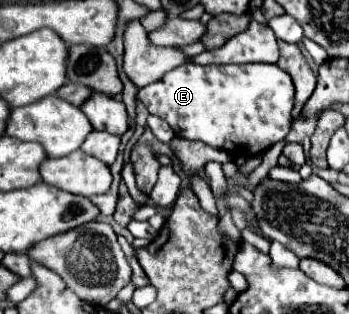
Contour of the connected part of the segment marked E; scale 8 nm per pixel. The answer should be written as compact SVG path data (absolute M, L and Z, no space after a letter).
M187 62L169 70L159 82L139 90L139 100L151 114L169 122L177 138L201 140L209 146L225 150L233 156L263 154L269 146L283 140L291 130L293 110L293 82L277 64L193 64Z

